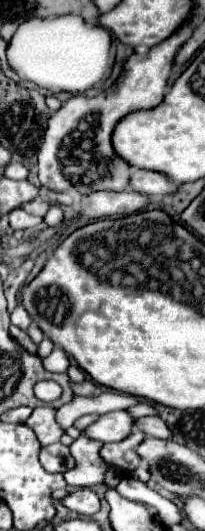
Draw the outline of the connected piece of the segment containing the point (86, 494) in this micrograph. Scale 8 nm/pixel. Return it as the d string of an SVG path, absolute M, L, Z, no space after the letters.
M74 489L66 497L62 497L60 503L70 511L78 511L80 515L94 515L100 507L92 489Z

